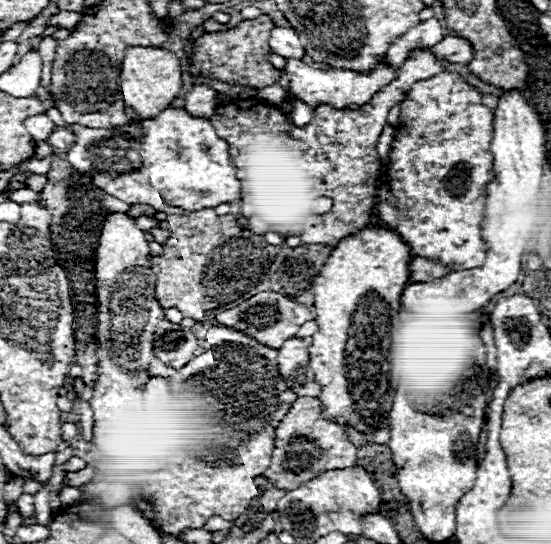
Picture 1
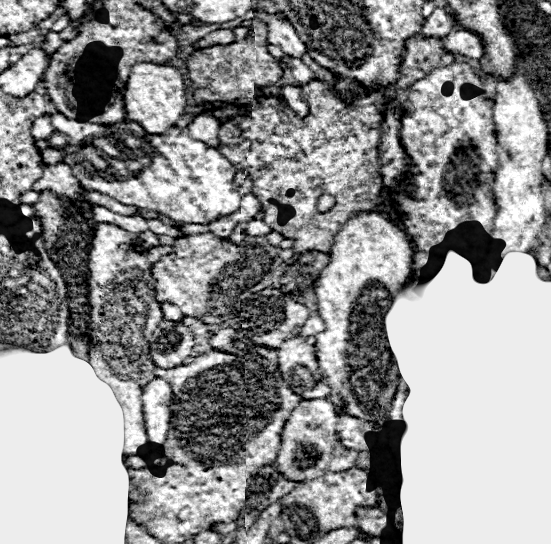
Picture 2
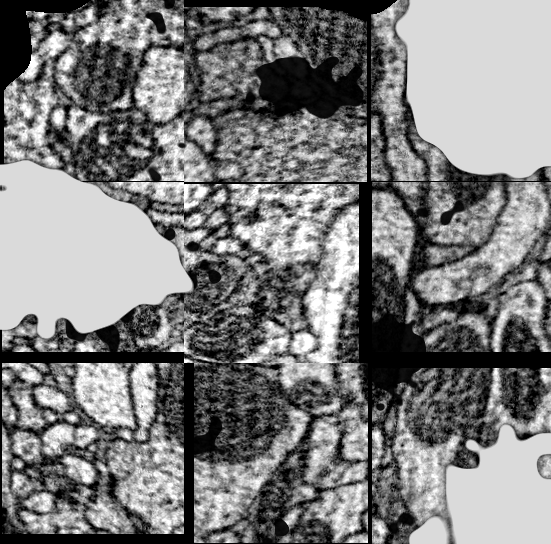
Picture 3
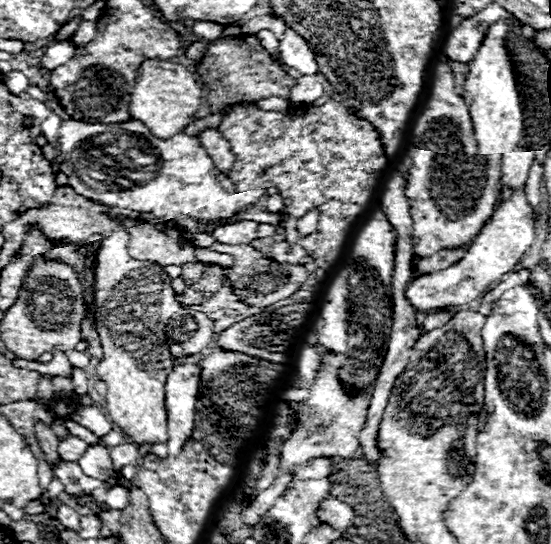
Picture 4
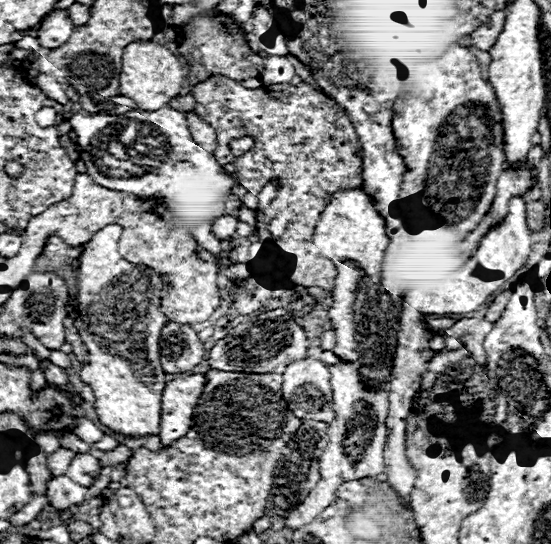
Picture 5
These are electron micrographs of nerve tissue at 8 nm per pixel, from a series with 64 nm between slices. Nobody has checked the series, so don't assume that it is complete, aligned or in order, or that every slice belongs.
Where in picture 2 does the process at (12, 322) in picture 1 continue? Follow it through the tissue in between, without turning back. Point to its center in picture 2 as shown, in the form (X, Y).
(28, 324)

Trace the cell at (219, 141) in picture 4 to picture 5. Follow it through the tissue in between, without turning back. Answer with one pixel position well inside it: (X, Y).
(204, 133)

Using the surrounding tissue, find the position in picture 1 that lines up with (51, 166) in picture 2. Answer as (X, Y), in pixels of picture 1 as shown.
(53, 165)

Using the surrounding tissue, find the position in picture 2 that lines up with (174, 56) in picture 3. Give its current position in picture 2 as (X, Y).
(162, 68)

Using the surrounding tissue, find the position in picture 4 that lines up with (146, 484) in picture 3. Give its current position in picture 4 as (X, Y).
(179, 507)

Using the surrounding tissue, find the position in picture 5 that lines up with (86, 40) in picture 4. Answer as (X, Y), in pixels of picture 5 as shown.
(75, 22)

